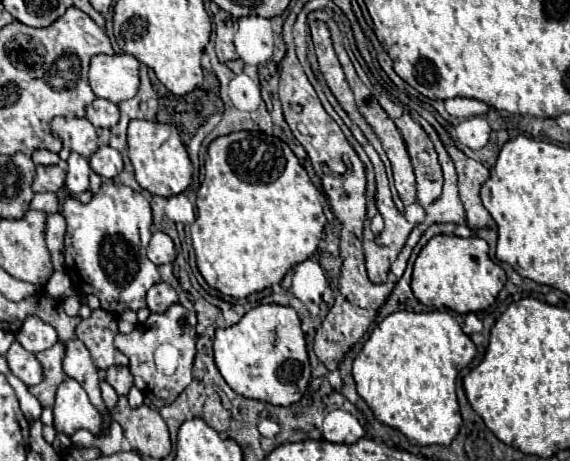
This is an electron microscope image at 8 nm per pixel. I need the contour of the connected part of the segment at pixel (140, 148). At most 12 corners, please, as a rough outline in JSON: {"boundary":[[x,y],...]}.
{"boundary":[[132,119],[128,157],[152,195],[178,195],[192,161],[174,125]]}

